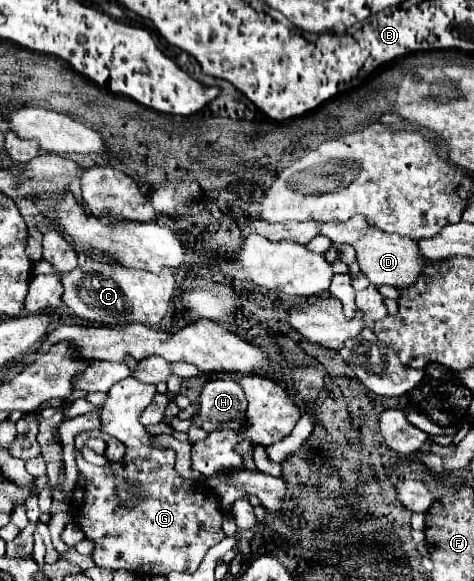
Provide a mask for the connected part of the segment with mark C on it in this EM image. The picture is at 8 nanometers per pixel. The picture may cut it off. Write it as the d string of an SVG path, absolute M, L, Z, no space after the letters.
M78 253L78 267L68 275L60 275L64 293L62 301L70 307L78 317L88 319L98 325L126 325L126 323L142 323L142 325L158 325L166 315L170 301L174 297L174 275L172 271L150 273L150 271L134 271L116 263L100 263L88 257L86 253Z

